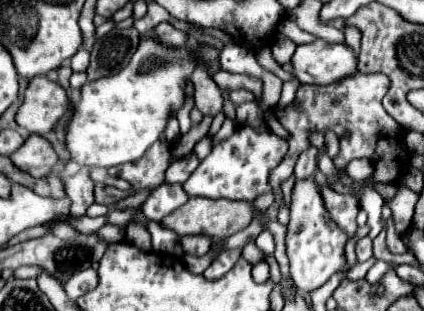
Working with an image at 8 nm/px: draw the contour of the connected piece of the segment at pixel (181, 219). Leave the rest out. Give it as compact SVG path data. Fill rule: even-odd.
M189 198L181 208L177 208L173 214L161 220L161 226L177 232L177 236L189 236L189 234L203 234L209 238L227 238L253 220L253 206L247 202L233 202L233 200L209 200L209 198Z

